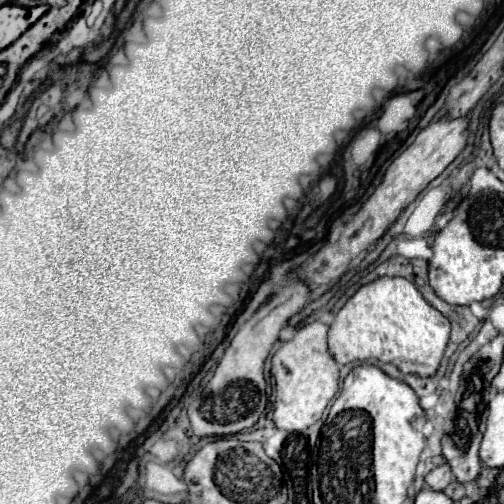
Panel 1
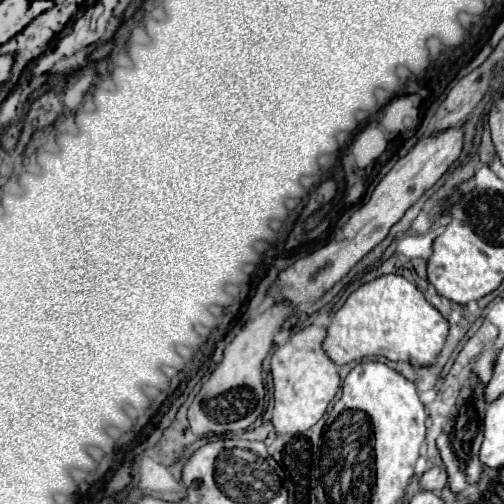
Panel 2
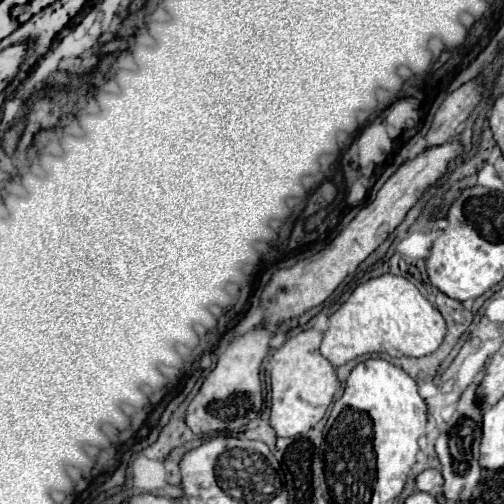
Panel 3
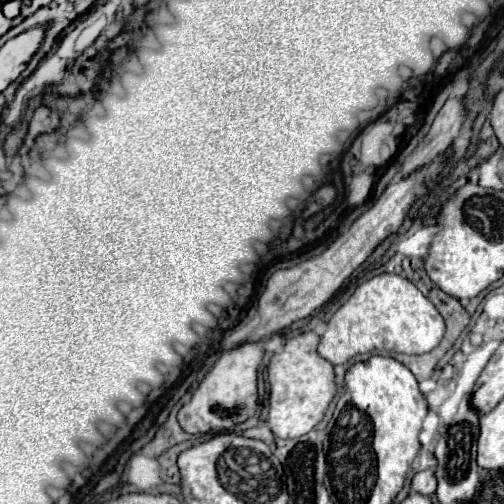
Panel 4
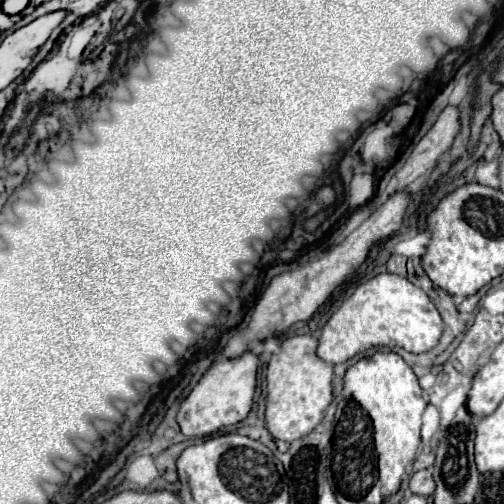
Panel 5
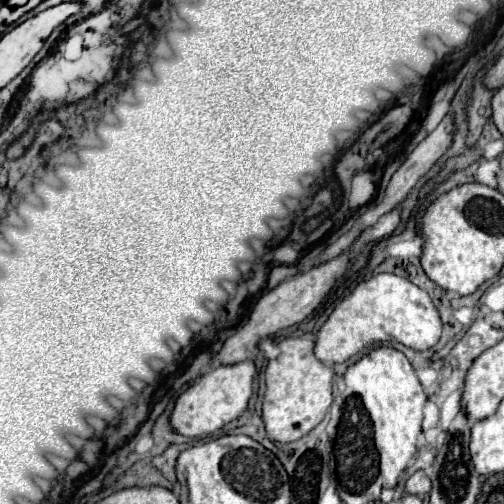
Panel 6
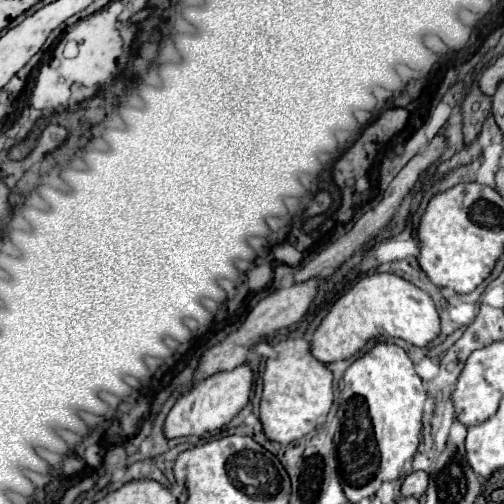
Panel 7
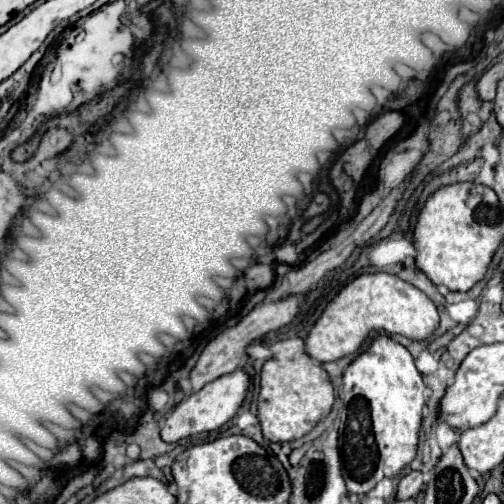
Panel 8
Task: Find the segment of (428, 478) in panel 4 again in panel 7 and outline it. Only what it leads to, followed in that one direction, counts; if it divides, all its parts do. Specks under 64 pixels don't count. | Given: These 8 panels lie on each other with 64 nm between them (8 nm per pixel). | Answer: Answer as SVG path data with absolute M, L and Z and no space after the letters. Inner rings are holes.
M412 472L406 476L402 484L402 496L414 496L420 498L428 488L428 474L426 472Z

